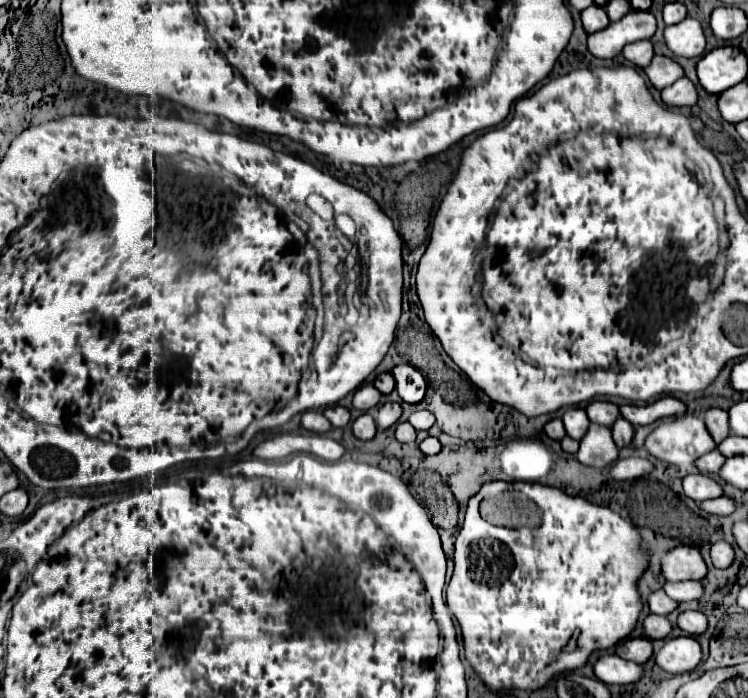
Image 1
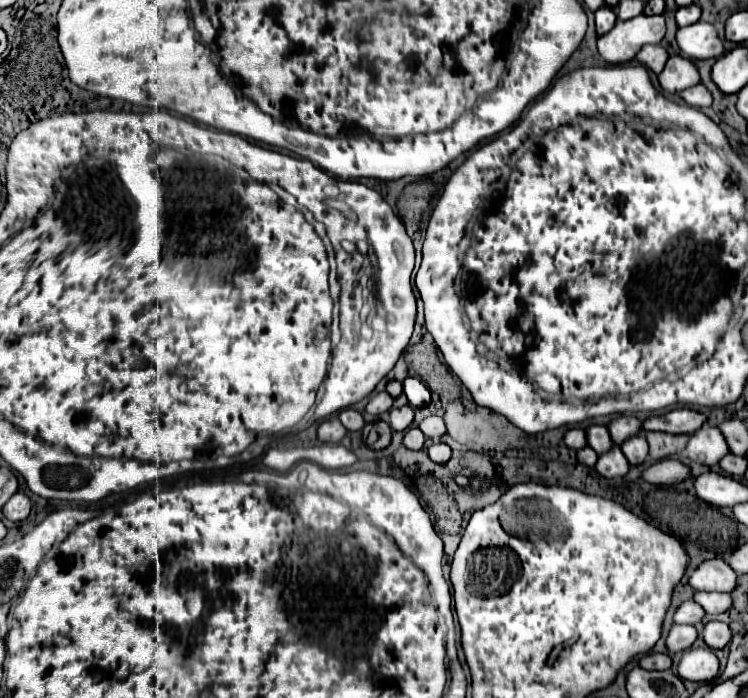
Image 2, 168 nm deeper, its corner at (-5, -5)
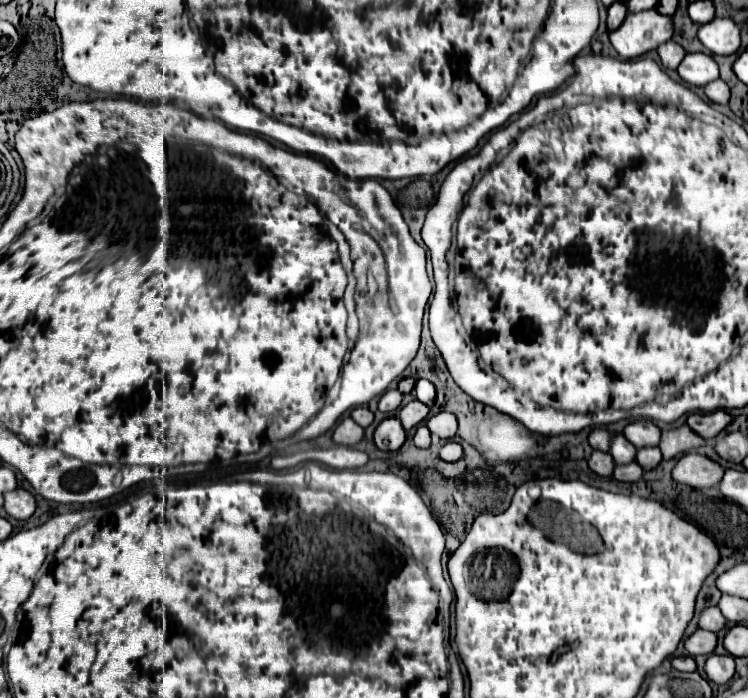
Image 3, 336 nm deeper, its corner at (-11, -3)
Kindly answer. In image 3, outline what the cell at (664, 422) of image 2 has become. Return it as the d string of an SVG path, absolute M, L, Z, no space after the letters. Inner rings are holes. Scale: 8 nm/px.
M716 410L710 414L690 414L686 420L686 424L706 440L718 436L730 422L732 422L732 416L724 410Z

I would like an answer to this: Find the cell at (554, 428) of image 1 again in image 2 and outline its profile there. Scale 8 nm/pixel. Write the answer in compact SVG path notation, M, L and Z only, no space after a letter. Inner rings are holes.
M572 428L572 430L568 430L566 436L564 436L564 444L566 444L568 448L574 448L574 450L580 450L582 446L586 446L588 442L586 442L584 430L582 430L582 428Z

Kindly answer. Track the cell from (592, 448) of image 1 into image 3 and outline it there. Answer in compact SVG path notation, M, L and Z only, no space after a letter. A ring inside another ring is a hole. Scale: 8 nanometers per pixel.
M636 462L614 466L614 478L620 482L636 482L642 478L642 474L644 474L644 470Z

